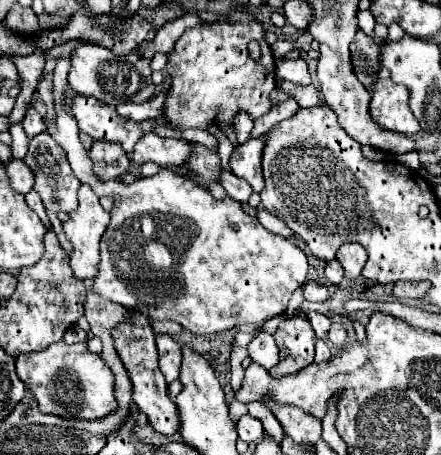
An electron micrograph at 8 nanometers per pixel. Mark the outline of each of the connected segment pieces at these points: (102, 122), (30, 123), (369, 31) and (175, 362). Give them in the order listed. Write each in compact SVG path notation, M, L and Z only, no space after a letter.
M75 96L73 116L77 116L81 132L89 134L93 140L119 142L123 144L127 154L133 150L135 142L143 136L137 122L121 118L113 106L101 104L97 98Z
M31 108L31 110L27 112L25 120L23 120L23 128L25 128L27 138L31 140L31 138L35 138L37 134L41 134L41 132L45 130L45 124L43 124L43 118L41 118L41 116Z
M369 10L360 11L357 14L358 18L358 26L363 32L365 32L368 36L372 36L374 34L375 27L375 19Z
M157 334L157 352L159 352L159 368L167 382L179 378L181 366L181 350L177 350L177 342L169 334Z

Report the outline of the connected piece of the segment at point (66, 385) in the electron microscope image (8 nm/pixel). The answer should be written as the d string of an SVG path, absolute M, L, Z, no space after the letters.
M85 342L79 344L51 344L45 352L29 352L17 356L17 376L33 392L41 412L57 414L63 418L95 420L107 416L117 408L113 398L113 374L99 354L91 354Z

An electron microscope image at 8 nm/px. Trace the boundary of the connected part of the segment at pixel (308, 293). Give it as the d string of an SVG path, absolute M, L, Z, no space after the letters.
M307 282L303 286L303 292L305 292L305 300L309 302L323 302L329 298L327 286L323 282Z

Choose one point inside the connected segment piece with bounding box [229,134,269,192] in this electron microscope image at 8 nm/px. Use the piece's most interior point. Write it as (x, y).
(246, 161)

